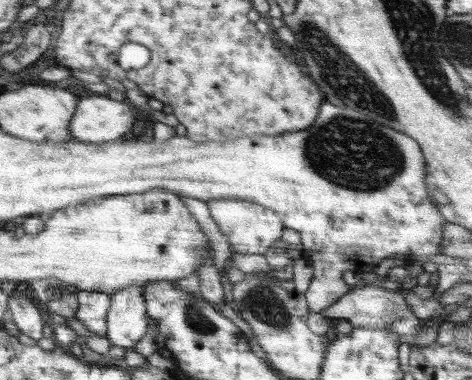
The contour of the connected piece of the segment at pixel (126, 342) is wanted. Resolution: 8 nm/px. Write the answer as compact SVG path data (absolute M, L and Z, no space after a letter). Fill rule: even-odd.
M133 284L111 295L106 338L111 345L132 349L146 335L149 318L143 285Z

